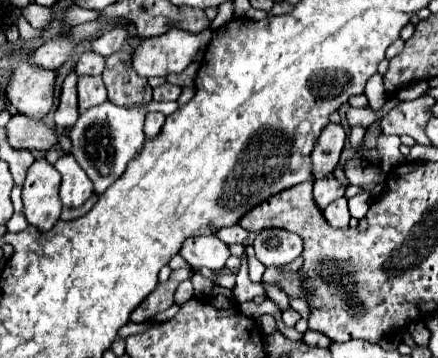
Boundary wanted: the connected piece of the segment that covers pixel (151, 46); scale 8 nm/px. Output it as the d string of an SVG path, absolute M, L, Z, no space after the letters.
M210 27L200 31L200 33L170 29L164 35L140 39L140 43L138 43L138 47L134 49L134 55L132 55L132 69L142 77L166 77L168 73L182 73L192 63L194 55L210 43L210 39L212 39Z

